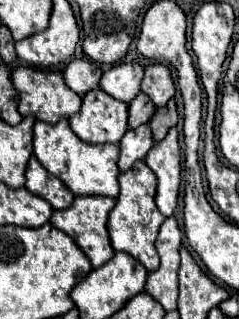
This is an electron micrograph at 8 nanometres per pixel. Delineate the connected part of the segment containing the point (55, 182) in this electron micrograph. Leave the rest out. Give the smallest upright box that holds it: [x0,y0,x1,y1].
[24,158,74,210]

